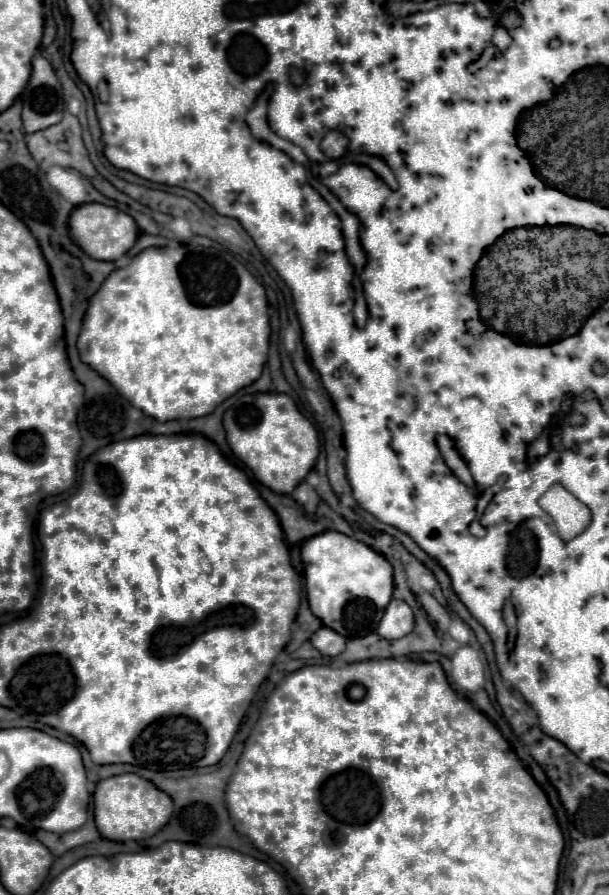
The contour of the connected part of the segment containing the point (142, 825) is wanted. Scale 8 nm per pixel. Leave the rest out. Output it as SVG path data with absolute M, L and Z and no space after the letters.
M121 774L101 780L93 792L93 816L97 830L103 838L115 842L127 840L145 840L155 836L167 822L173 812L173 800L155 788L149 780L137 774Z

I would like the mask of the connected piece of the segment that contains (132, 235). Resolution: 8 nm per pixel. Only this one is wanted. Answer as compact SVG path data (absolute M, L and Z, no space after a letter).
M81 204L73 208L69 216L69 238L89 256L95 260L117 260L121 258L137 240L137 224L125 212L105 206L105 204Z

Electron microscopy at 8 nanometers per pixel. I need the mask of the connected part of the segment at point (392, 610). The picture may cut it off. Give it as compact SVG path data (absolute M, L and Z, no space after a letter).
M391 600L389 608L385 610L385 616L381 618L381 624L377 632L383 638L397 640L407 636L413 630L413 612L403 600Z

